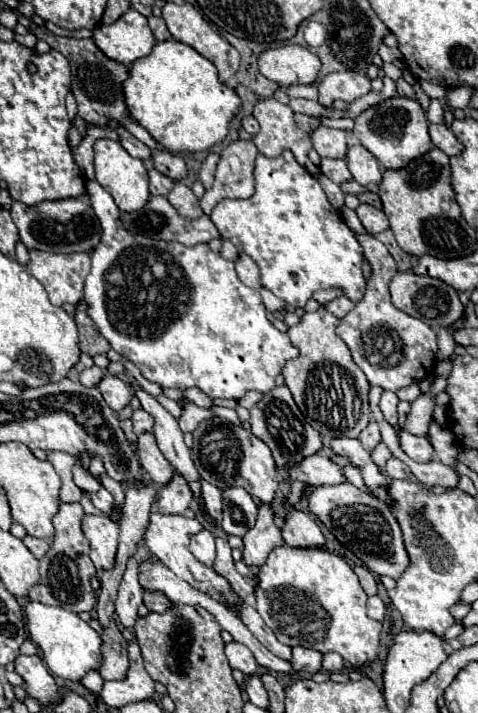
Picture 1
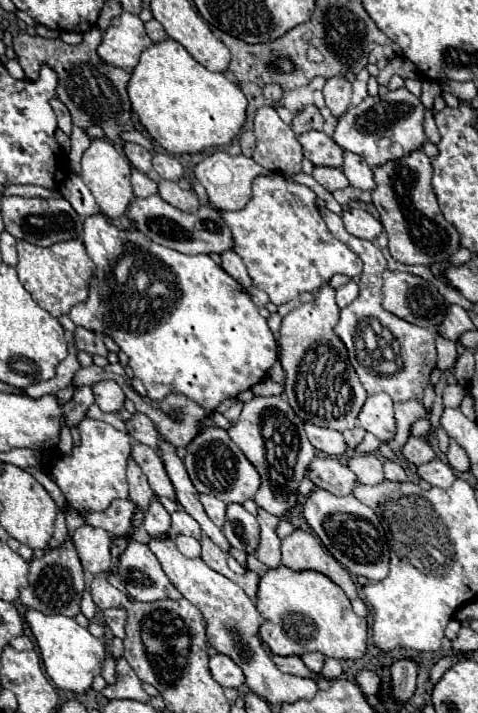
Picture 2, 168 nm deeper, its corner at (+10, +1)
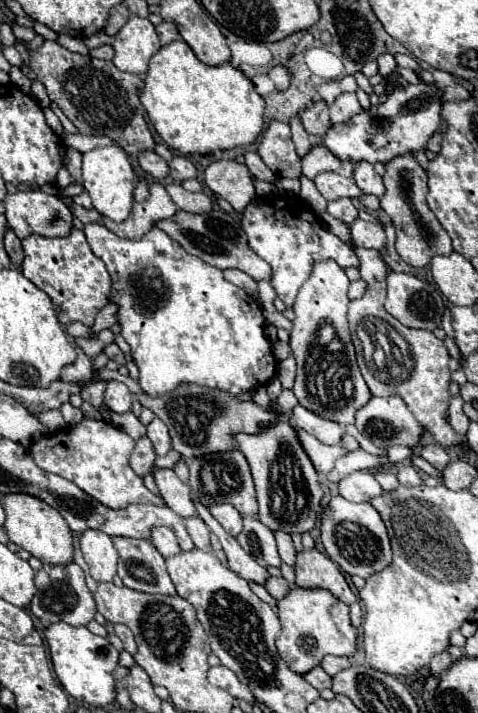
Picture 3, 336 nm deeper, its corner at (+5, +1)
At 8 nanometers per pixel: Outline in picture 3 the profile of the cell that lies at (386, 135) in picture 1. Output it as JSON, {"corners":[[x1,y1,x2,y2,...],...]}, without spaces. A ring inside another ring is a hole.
{"corners":[[408,84,402,90,394,90,384,104,362,110,350,118,350,122,334,124,324,134,322,144,338,158,348,162,366,160,370,164,388,162,390,158,424,150,428,138,440,128,440,110,442,110,444,90,436,84]]}

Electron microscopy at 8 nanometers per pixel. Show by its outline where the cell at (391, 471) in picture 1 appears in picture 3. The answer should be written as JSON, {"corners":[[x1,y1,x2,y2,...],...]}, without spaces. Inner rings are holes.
{"corners":[[410,464,398,466,398,468,396,468,396,478,400,480,402,486,420,486,420,484,422,484,420,474,418,474,416,468,410,466]]}

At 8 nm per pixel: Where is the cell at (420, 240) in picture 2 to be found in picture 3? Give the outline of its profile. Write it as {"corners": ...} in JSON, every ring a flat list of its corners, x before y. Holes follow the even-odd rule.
{"corners":[[404,154,386,162,384,174,386,194,382,196,382,210,392,218,396,226,396,250,400,258,416,268,424,268,436,254,452,254,452,242,440,222,434,218,426,204,426,172,414,160,412,154]]}

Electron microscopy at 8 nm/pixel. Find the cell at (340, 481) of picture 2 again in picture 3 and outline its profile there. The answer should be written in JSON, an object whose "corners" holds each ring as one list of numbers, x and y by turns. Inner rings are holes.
{"corners":[[368,470,352,472,350,476,342,478,338,482,338,490,340,490,340,496,344,496,350,502,368,502,384,492,382,486,376,482,374,474]]}

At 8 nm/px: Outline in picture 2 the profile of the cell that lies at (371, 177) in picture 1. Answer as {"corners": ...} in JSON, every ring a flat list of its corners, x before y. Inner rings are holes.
{"corners":[[345,152,343,154,343,174,347,176,349,184,359,188,359,190,373,190,375,182,373,182,373,170,365,164,365,160,353,152]]}

